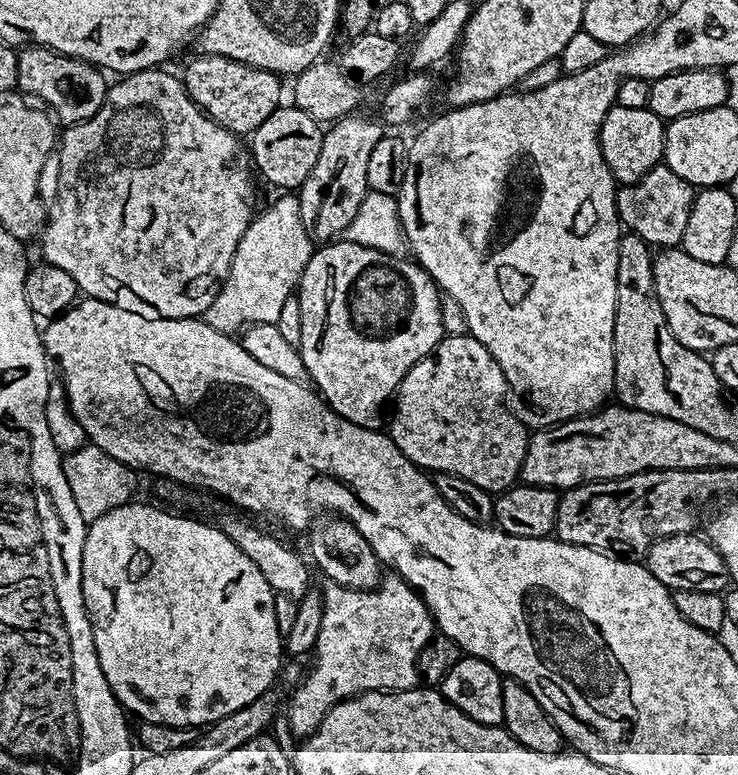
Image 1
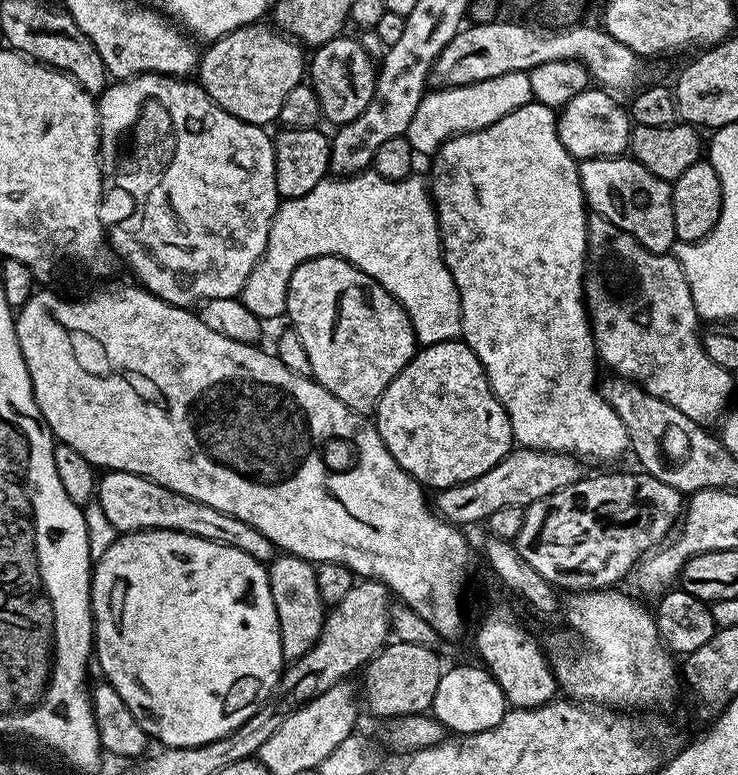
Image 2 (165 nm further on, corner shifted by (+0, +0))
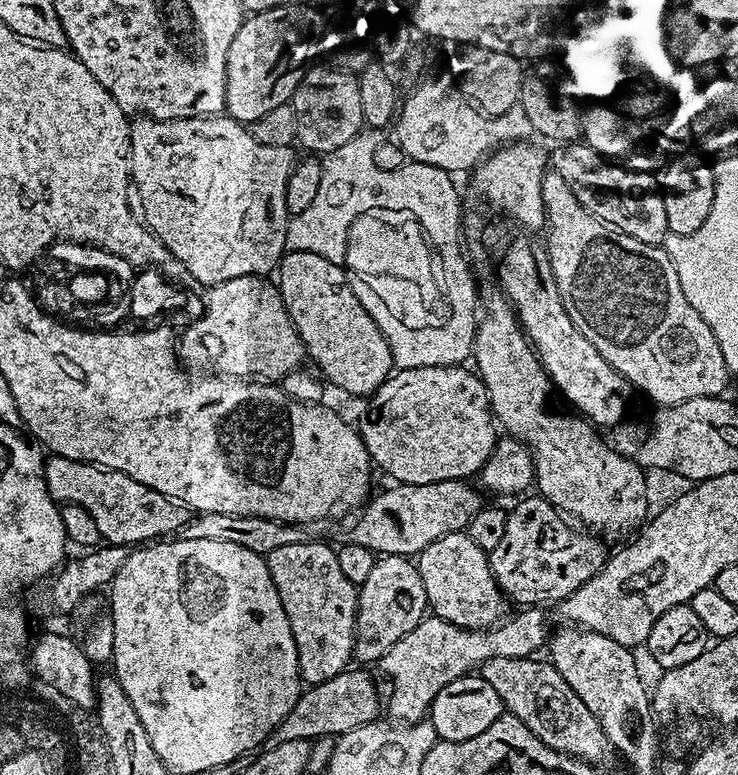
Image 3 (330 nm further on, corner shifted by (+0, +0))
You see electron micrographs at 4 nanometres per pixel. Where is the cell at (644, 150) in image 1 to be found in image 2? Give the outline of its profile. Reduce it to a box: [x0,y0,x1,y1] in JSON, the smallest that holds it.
[556,86,633,160]

